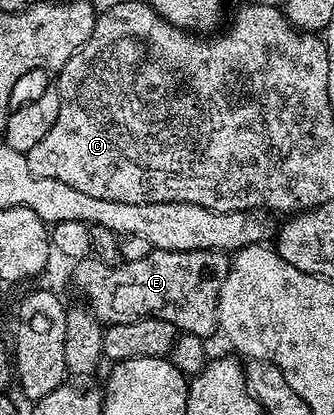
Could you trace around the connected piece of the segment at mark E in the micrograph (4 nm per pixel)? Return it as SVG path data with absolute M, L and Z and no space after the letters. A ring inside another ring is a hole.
M155 250L141 260L125 262L115 266L106 266L101 259L90 256L80 259L73 270L73 282L82 294L89 311L102 324L115 322L134 322L136 318L158 318L167 320L178 331L193 334L204 340L209 340L218 333L217 305L219 292L223 288L223 280L229 271L231 258L228 253L219 250Z

